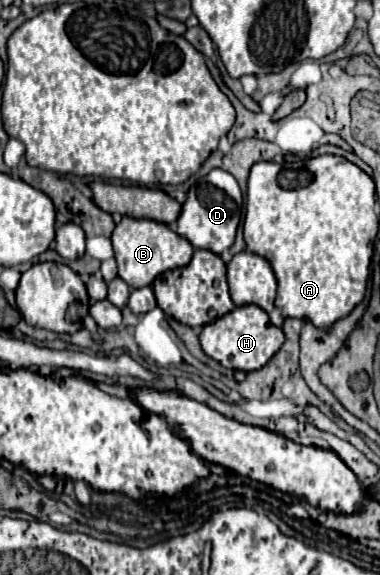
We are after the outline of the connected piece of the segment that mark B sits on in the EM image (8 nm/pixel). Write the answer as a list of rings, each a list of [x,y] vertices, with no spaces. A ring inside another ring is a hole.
[[[122,217],[112,233],[112,245],[118,263],[118,277],[126,281],[132,289],[152,285],[158,275],[188,265],[194,255],[194,247],[168,225],[134,217]]]

